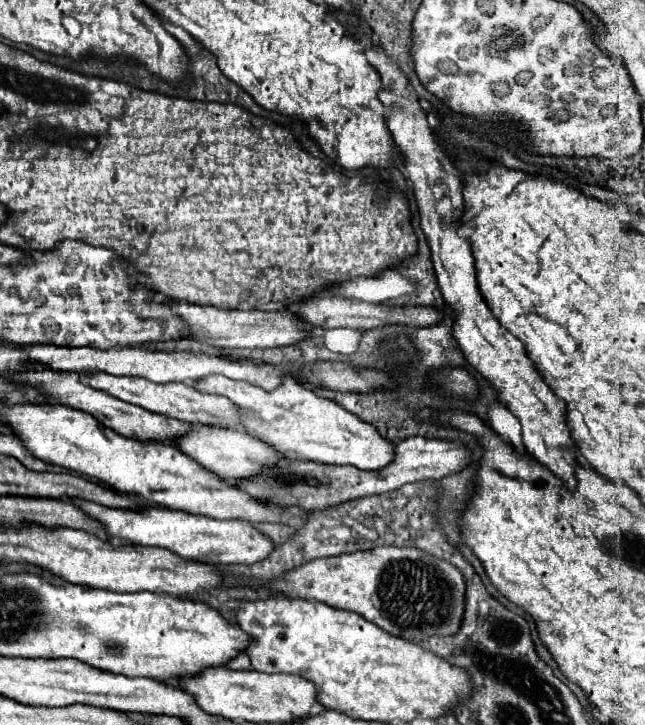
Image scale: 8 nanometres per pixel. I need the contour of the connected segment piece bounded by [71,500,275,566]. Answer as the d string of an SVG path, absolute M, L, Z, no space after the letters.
M71 500L71 502L79 506L83 512L87 512L89 516L93 516L95 520L99 520L107 528L111 538L121 538L141 546L167 548L185 560L195 560L205 564L209 562L215 566L255 564L265 560L275 548L271 538L267 538L249 522L241 522L241 520L211 520L207 516L197 516L183 510L171 510L165 506L149 506L145 510L135 512L135 510L115 510L85 500Z

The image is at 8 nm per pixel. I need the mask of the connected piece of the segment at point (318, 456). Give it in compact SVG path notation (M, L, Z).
M205 376L193 382L195 388L207 394L221 394L229 398L239 410L245 424L245 430L259 440L265 440L279 452L297 460L313 460L319 464L335 466L355 466L359 470L381 470L393 460L395 444L385 440L371 424L363 422L359 416L347 412L337 402L317 396L313 390L307 390L297 380L289 376L283 378L283 384L271 392L241 380L231 380L225 376Z

